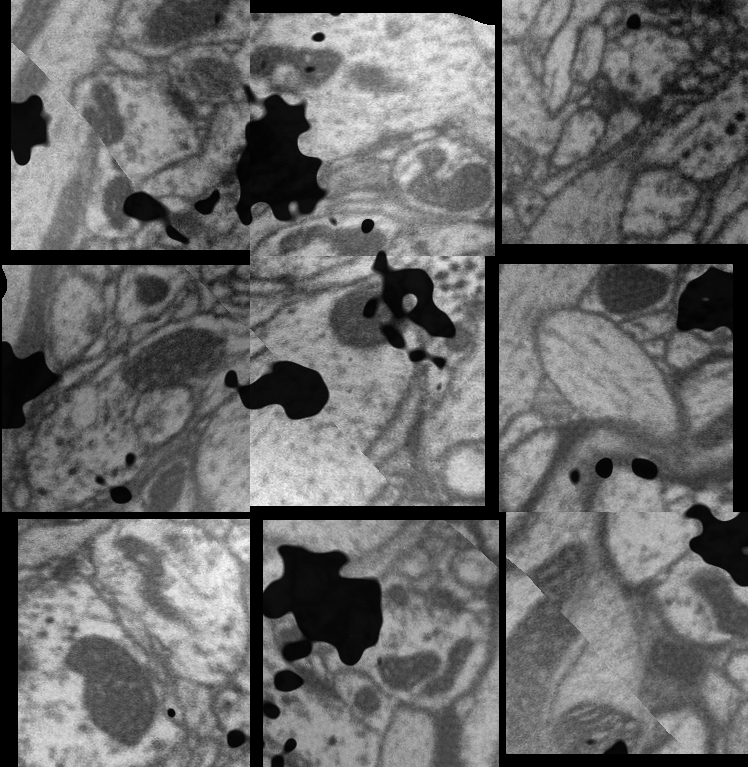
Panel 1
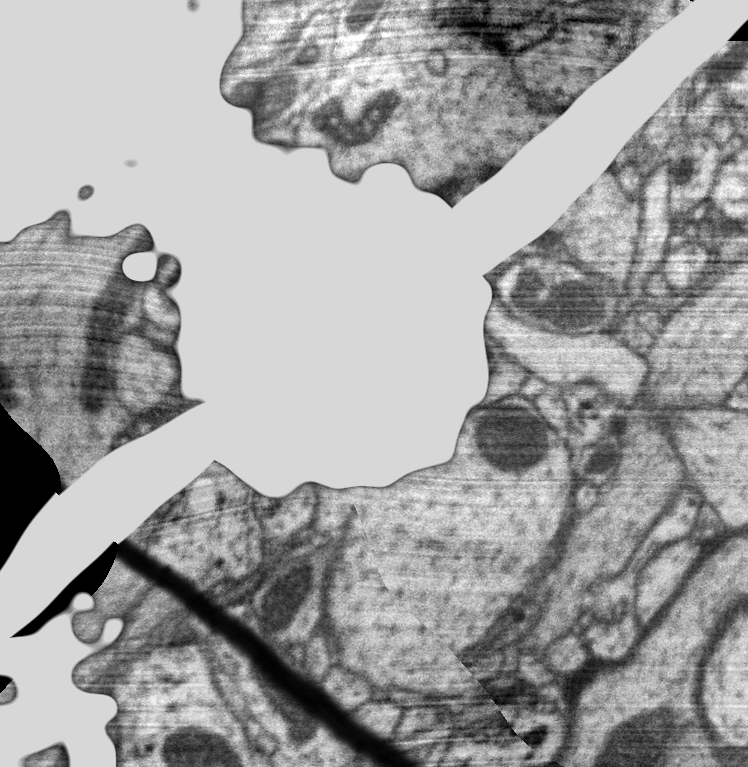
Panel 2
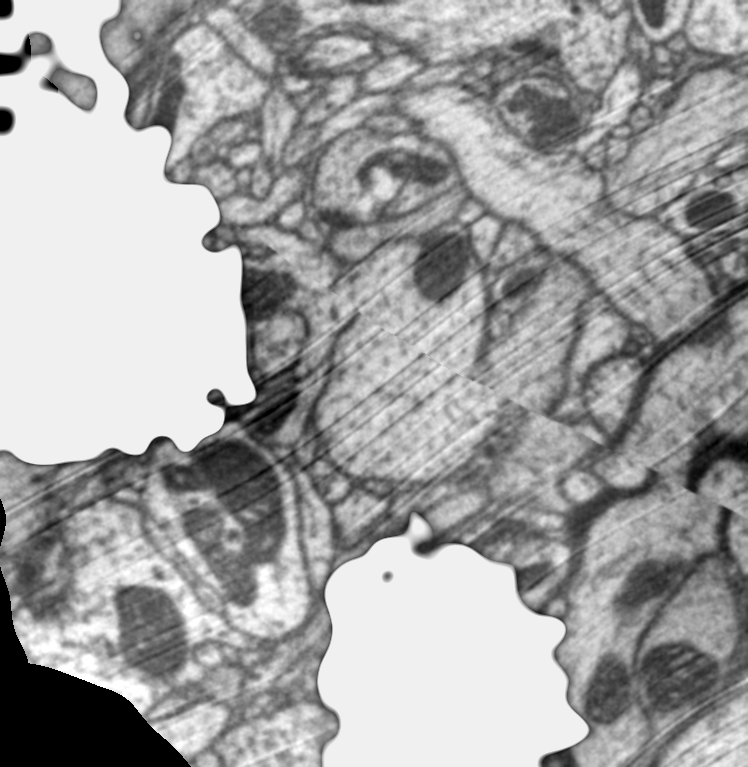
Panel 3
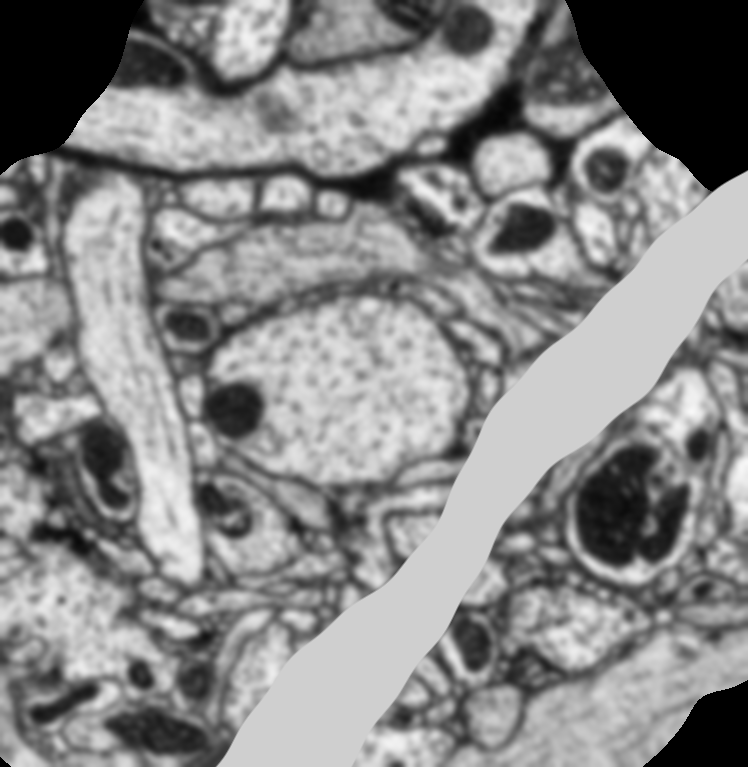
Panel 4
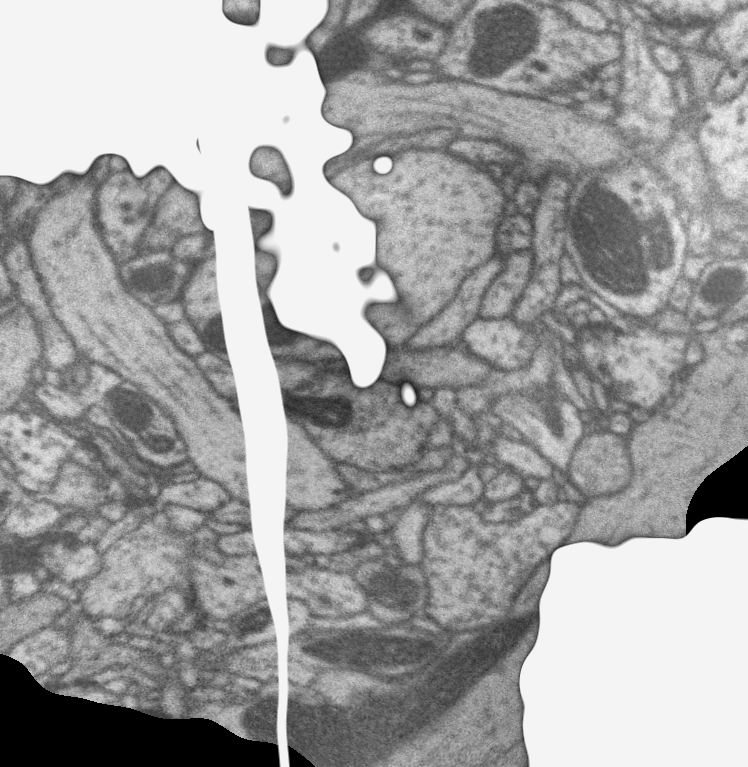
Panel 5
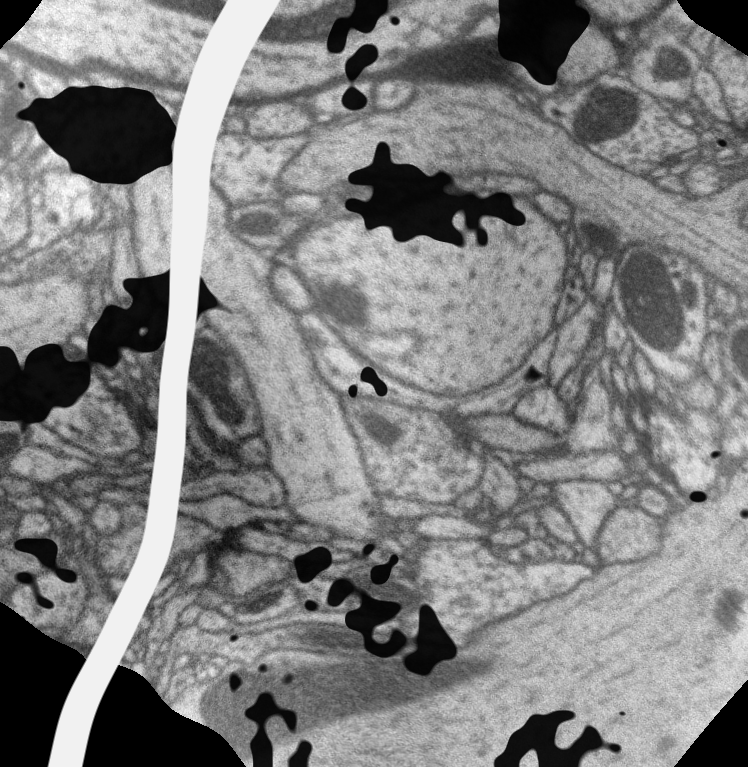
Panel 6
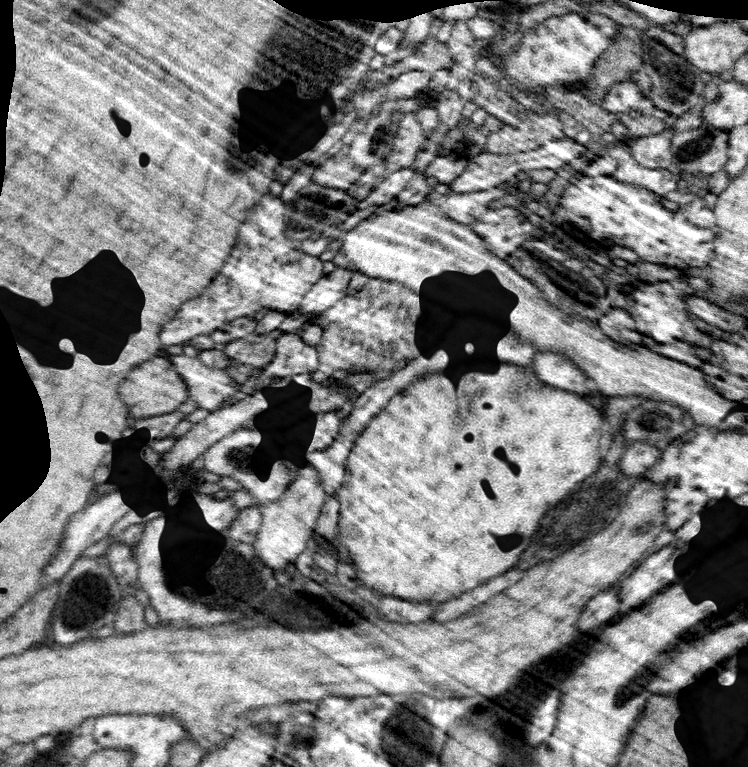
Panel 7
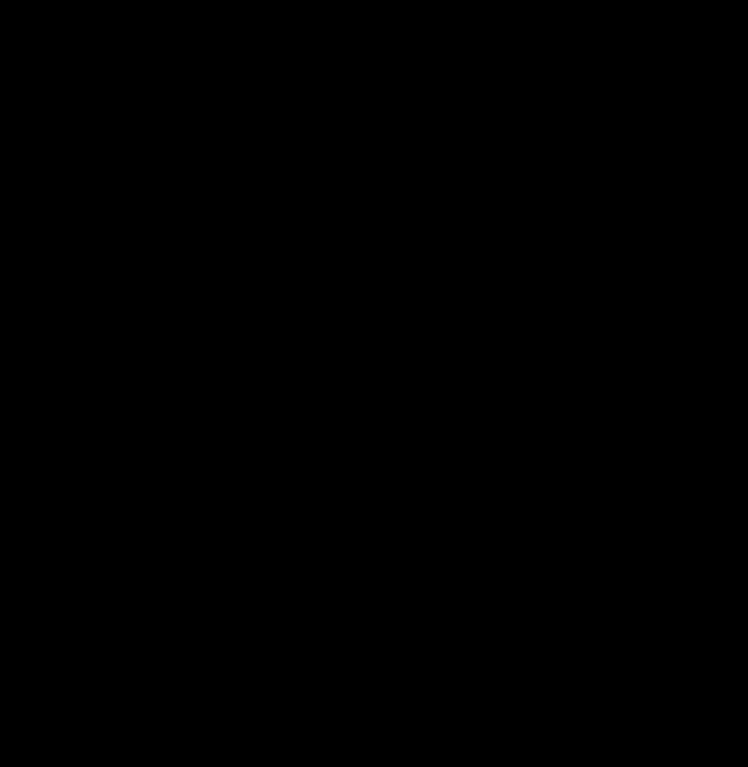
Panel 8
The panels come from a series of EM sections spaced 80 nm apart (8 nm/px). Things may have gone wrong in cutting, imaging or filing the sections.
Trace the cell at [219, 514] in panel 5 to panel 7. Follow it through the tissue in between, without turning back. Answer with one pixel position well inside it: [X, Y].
[487, 171]

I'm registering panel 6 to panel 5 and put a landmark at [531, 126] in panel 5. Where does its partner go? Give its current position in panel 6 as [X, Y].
[606, 188]

